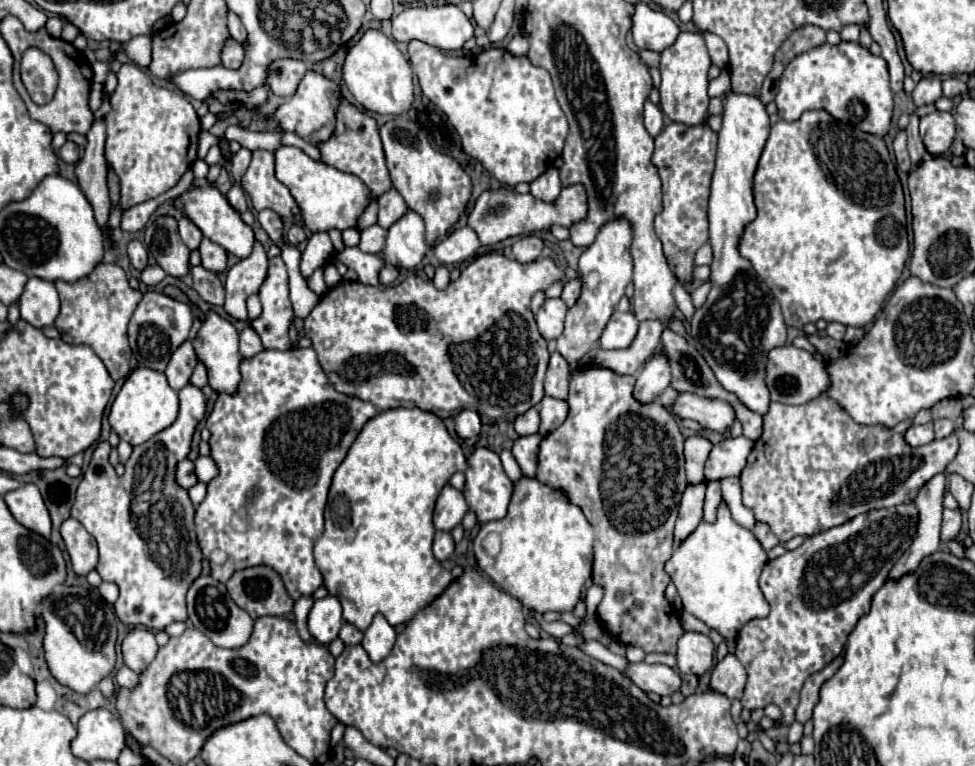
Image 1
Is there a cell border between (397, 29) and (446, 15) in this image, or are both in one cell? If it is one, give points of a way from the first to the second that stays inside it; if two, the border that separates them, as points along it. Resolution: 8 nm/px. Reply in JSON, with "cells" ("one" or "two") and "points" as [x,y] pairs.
{"cells":"one","points":[[421,24]]}

